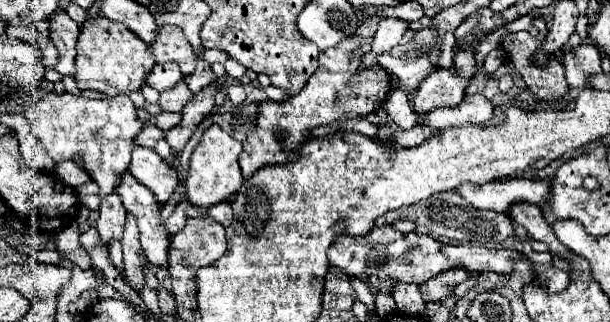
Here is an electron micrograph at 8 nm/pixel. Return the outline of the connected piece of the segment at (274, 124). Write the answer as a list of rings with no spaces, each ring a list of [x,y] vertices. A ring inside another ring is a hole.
[[[371,16],[363,26],[359,26],[359,30],[355,32],[353,38],[349,38],[349,42],[323,52],[319,56],[319,68],[315,70],[313,78],[307,80],[307,84],[303,86],[303,90],[299,94],[291,96],[285,102],[265,100],[261,104],[261,114],[259,114],[257,126],[243,142],[243,152],[239,158],[239,166],[241,166],[245,180],[251,178],[257,170],[261,170],[265,166],[295,162],[301,156],[301,146],[309,140],[309,132],[313,128],[317,128],[321,124],[331,124],[337,120],[347,120],[347,118],[363,120],[371,112],[375,112],[377,108],[383,106],[383,102],[387,100],[387,94],[391,90],[389,74],[385,68],[381,68],[381,66],[369,68],[361,74],[357,86],[353,86],[353,88],[345,86],[349,76],[357,70],[359,58],[361,58],[361,52],[359,52],[351,60],[351,52],[355,52],[361,44],[373,40],[379,20],[381,20],[379,16]],[[277,134],[281,134],[281,136],[277,136]]]

